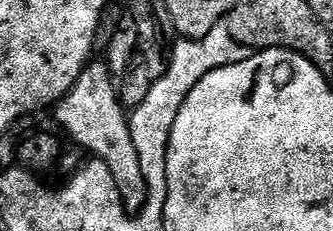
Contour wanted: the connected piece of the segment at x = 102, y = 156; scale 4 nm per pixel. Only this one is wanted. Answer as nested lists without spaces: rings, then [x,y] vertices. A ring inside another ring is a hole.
[[[94,60],[84,67],[74,87],[58,99],[53,110],[55,120],[90,153],[90,156],[108,168],[127,211],[141,211],[146,205],[148,171],[142,167],[139,143],[132,140],[130,119],[122,103],[118,101],[118,86],[105,61]]]

